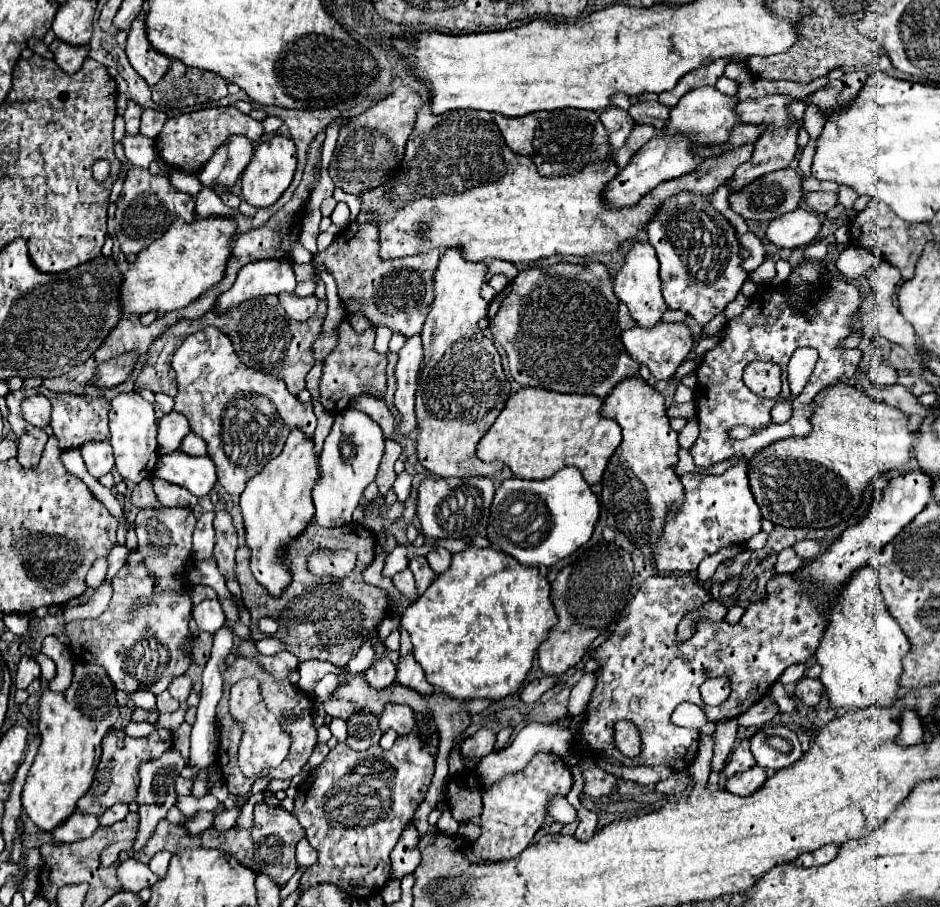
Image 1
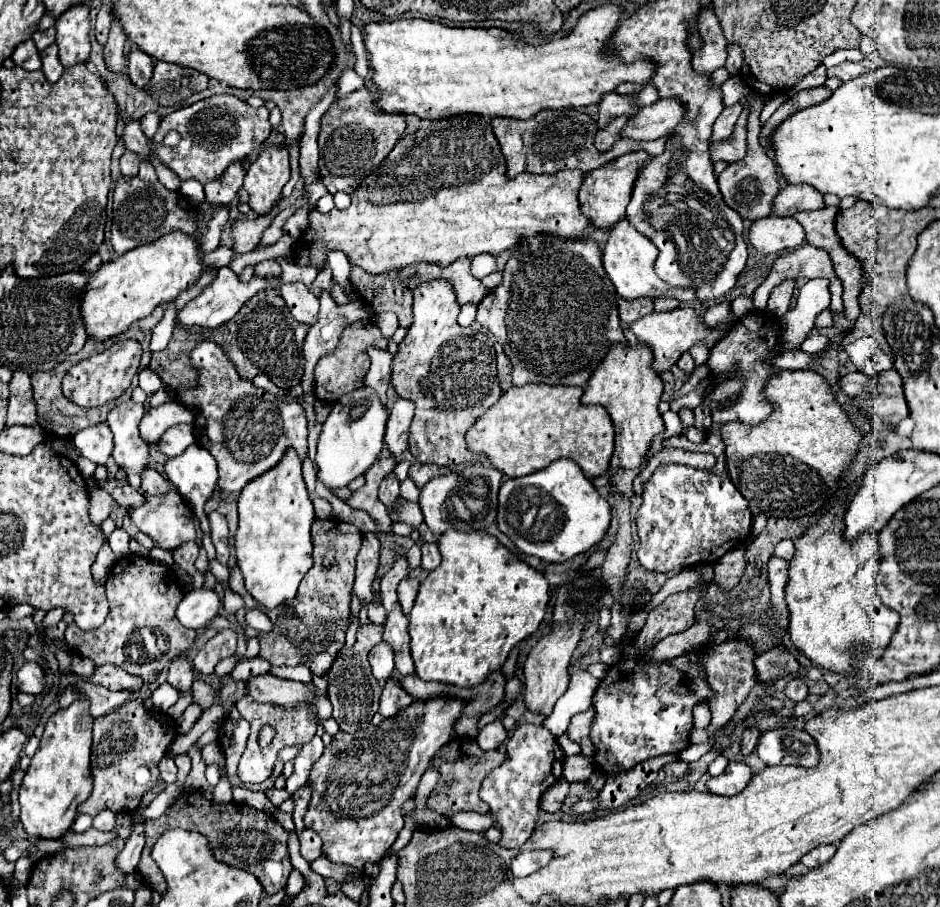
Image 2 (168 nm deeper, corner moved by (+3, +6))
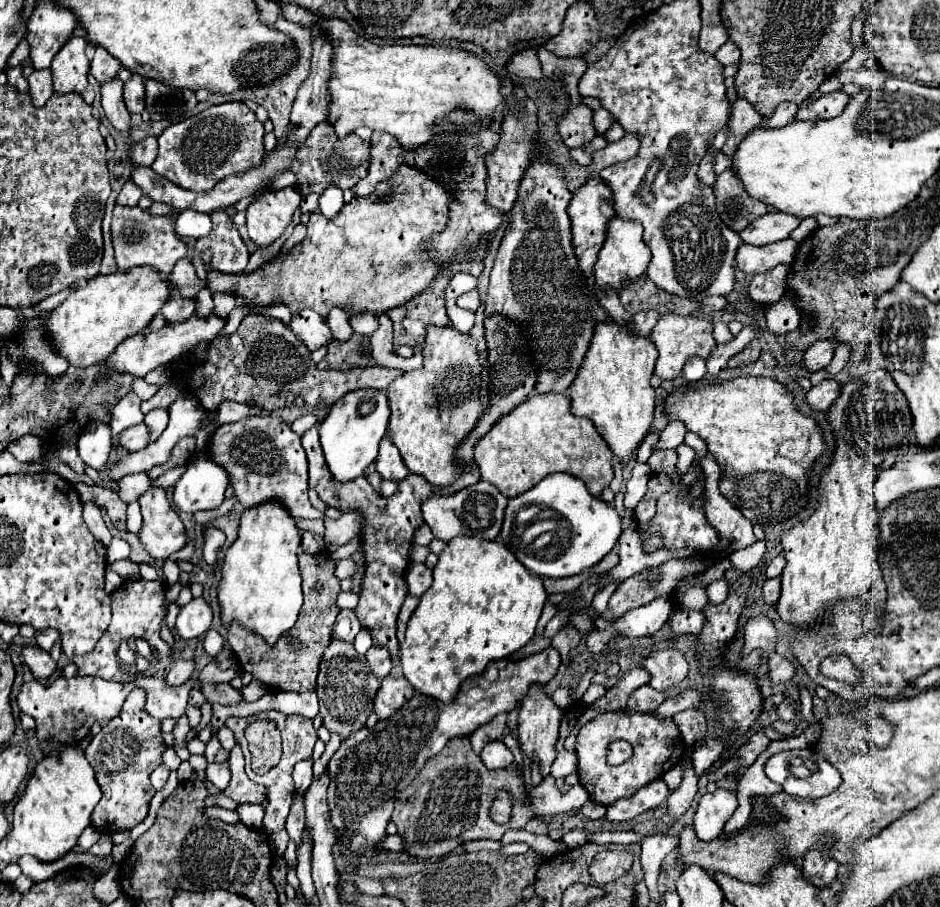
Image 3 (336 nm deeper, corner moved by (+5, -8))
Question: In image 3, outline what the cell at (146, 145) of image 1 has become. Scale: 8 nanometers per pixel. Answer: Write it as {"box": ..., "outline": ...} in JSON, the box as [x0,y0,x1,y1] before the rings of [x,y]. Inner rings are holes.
{"box":[118,180,140,206],"outline":[[[128,180],[124,186],[122,186],[122,192],[118,194],[118,204],[124,204],[124,206],[136,206],[138,200],[140,200],[140,188]]]}

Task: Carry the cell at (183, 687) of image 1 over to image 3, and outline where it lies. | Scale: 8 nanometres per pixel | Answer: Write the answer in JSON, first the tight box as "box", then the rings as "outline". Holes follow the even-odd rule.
{"box":[166,660,194,686],"outline":[[[176,660],[176,662],[172,664],[168,676],[166,676],[166,682],[168,682],[170,686],[180,686],[180,684],[184,684],[184,682],[192,676],[192,672],[194,672],[194,662]]]}

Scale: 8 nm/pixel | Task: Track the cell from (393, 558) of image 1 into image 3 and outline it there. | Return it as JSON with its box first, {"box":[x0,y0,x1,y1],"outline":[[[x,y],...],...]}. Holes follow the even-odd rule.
{"box":[353,628,373,655],"outline":[[[362,628],[361,631],[356,636],[353,645],[356,651],[360,655],[365,655],[365,653],[372,647],[373,641],[371,638],[370,631]]]}

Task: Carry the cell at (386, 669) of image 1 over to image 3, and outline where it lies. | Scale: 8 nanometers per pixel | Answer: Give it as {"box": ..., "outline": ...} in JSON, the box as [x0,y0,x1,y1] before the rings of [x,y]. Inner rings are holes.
{"box":[366,646,392,680],"outline":[[[372,646],[368,652],[366,652],[366,660],[368,660],[368,666],[372,670],[372,674],[382,680],[390,674],[392,670],[392,660],[390,660],[390,654],[388,650],[384,648],[378,648],[378,646]]]}

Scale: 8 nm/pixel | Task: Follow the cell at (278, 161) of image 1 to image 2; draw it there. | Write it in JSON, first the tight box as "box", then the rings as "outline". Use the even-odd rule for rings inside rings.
{"box":[244,146,290,214],"outline":[[[268,146],[260,152],[254,164],[250,164],[244,188],[250,194],[250,208],[254,214],[268,214],[278,206],[282,198],[282,188],[290,180],[290,162],[282,146]]]}

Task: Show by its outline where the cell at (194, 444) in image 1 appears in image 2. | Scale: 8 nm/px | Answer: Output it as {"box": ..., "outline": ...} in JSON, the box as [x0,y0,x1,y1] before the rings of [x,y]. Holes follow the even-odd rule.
{"box":[156,424,194,458],"outline":[[[178,424],[174,428],[168,428],[160,440],[156,442],[156,448],[158,452],[166,454],[168,458],[170,456],[178,456],[182,454],[190,444],[194,442],[194,434],[192,434],[192,426],[188,424]]]}

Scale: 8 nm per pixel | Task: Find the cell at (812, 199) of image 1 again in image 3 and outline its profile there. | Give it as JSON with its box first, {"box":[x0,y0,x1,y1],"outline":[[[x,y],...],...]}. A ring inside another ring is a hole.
{"box":[740,210,802,246],"outline":[[[774,210],[774,212],[768,212],[768,214],[756,218],[754,222],[750,222],[748,228],[740,232],[740,238],[748,244],[764,246],[764,244],[788,238],[790,232],[800,226],[800,222],[802,220],[792,214],[784,214],[784,212]]]}

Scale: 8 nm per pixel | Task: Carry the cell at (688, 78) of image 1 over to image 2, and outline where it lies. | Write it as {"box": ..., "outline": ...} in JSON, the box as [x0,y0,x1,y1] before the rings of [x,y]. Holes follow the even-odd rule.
{"box":[692,4,726,74],"outline":[[[712,4],[700,10],[698,34],[702,40],[702,48],[692,56],[692,66],[696,72],[712,74],[716,68],[724,66],[726,62],[726,38],[722,34]]]}

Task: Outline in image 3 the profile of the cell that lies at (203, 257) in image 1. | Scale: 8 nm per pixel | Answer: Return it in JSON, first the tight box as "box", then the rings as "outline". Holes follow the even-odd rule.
{"box":[46,266,178,368],"outline":[[[136,266],[128,272],[96,276],[48,314],[46,330],[58,352],[72,366],[86,368],[100,364],[124,338],[148,328],[152,318],[162,310],[174,292],[178,292],[178,288],[168,278],[160,278],[156,270],[148,270],[146,266]]]}

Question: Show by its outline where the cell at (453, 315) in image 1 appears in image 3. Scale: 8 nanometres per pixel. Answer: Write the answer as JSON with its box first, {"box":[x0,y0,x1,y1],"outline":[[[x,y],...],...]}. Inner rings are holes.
{"box":[388,326,484,486],"outline":[[[428,326],[422,346],[424,366],[404,372],[388,386],[388,400],[392,404],[388,434],[400,450],[408,470],[424,476],[430,484],[448,486],[468,468],[456,460],[456,448],[476,428],[484,410],[480,400],[482,364],[476,346],[478,342],[472,336],[460,334],[452,326]]]}

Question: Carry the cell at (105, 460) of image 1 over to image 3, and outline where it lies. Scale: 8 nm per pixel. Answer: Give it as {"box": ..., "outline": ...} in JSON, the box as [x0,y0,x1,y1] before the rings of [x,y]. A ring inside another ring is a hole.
{"box":[78,424,112,470],"outline":[[[90,424],[88,430],[82,432],[78,440],[78,454],[84,460],[86,466],[92,466],[94,470],[102,470],[108,462],[108,454],[112,450],[110,442],[110,426],[106,424]]]}

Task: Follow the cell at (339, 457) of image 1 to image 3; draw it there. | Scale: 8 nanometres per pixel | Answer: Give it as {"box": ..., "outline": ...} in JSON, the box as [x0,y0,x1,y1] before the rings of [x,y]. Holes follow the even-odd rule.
{"box":[320,390,388,482],"outline":[[[354,390],[340,398],[320,426],[320,444],[330,474],[336,482],[350,482],[364,474],[364,470],[376,460],[380,440],[388,430],[388,398],[380,390]]]}

